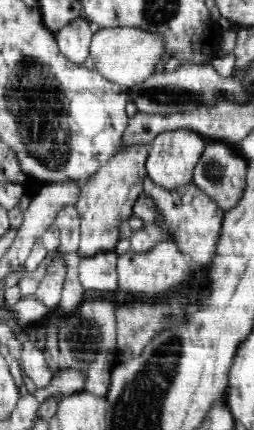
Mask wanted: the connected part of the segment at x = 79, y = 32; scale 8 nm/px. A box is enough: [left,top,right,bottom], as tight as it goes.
[55,17,92,64]

